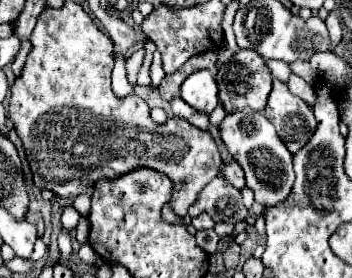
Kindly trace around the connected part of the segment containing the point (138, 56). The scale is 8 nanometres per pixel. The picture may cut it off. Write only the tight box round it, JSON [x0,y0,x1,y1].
[126,51,144,85]

